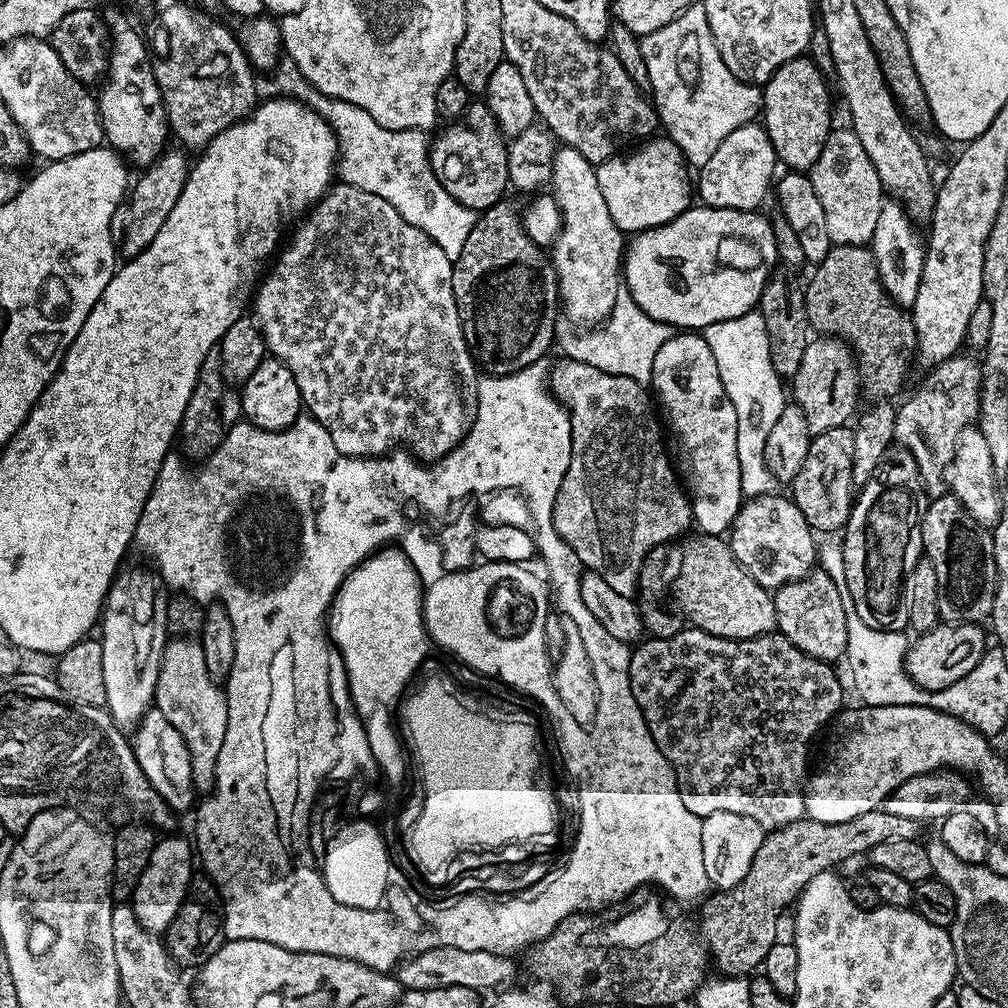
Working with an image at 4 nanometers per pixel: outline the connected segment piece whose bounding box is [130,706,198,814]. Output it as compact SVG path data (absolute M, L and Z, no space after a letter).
M158 707L149 708L131 733L130 743L138 766L142 766L142 774L146 774L150 786L154 786L156 793L165 800L173 813L180 814L188 807L191 809L192 799L197 799L198 793L192 786L190 750L182 734L178 734L178 730L166 722L166 714L162 714Z

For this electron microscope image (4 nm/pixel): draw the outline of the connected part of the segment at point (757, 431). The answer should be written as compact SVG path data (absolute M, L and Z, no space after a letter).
M753 310L738 318L714 322L702 329L702 335L714 353L714 360L718 362L718 374L734 406L734 414L738 414L738 465L741 466L741 494L744 498L771 496L777 491L778 482L766 466L766 437L770 435L774 422L778 422L778 414L782 414L786 403L786 388L785 385L784 388L780 385L783 384L782 378L774 370L774 362L770 362L770 338L766 334L766 322L760 311Z

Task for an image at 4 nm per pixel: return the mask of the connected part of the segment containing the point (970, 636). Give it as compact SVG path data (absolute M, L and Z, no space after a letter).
M941 622L929 632L919 633L909 643L908 654L904 658L904 668L908 677L919 688L925 688L927 692L946 690L946 686L954 686L958 678L966 678L974 666L984 657L986 643L984 644L984 632L980 624L954 624Z

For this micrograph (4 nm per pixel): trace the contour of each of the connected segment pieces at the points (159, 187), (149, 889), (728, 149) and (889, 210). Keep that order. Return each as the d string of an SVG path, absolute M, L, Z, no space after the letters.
M169 147L161 152L158 159L147 165L141 171L144 173L137 180L135 177L134 183L131 185L130 199L127 201L130 222L126 226L123 240L118 244L119 251L125 257L131 258L142 254L142 250L146 250L146 246L150 246L150 242L154 242L154 238L158 238L158 230L162 230L166 218L170 218L170 210L174 210L174 206L186 186L190 171L189 153L183 147L175 147Z
M168 836L157 839L154 850L150 854L150 862L146 870L138 878L130 903L140 925L148 932L167 933L170 922L174 922L174 914L184 905L194 875L194 848L180 836Z
M753 122L746 126L738 126L734 134L726 134L710 157L710 162L699 165L700 184L698 180L698 196L710 208L729 208L743 212L757 211L774 184L772 171L778 168L776 151L768 137L763 123Z
M885 199L870 245L886 294L890 294L894 303L901 304L906 309L911 309L914 298L918 298L918 282L922 282L922 266L926 251L925 241L921 233L920 236L916 233L915 227L917 228L917 225L899 200Z

